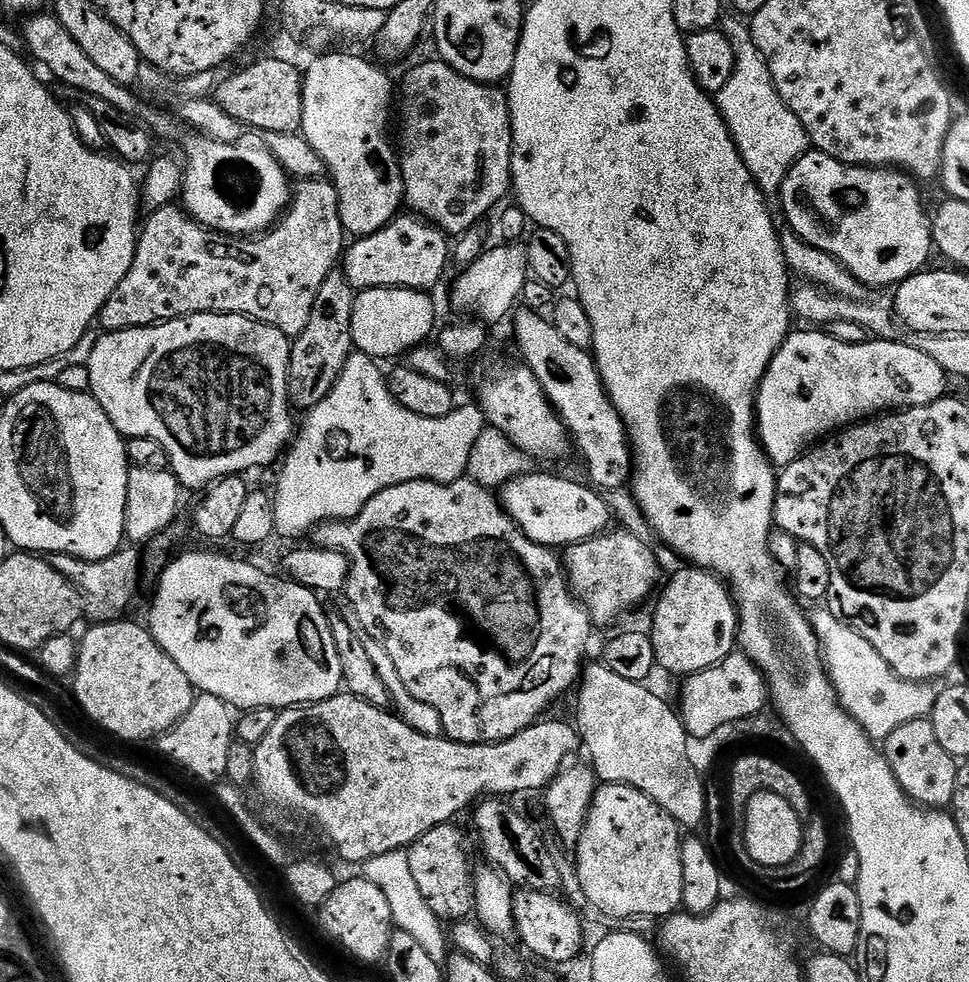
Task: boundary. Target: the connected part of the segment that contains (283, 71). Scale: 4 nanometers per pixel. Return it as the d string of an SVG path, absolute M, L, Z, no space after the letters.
M282 58L276 60L260 60L233 76L222 79L215 85L214 99L230 118L234 118L237 124L245 129L256 128L257 133L262 132L300 132L302 129L302 90L304 89L304 77L301 69L290 66Z

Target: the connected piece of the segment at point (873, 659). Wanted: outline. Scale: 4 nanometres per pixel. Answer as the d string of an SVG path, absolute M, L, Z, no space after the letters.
M820 610L811 613L810 619L819 640L819 652L823 657L824 668L828 671L828 681L836 691L836 699L873 741L883 742L906 722L931 717L938 691L935 683L904 680L894 674L886 658L882 658L882 654L878 654L878 650L874 650L874 646L870 646L862 634L834 618L834 614Z

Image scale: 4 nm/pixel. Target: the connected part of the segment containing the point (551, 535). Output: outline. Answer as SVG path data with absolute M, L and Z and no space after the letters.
M533 470L507 480L499 489L498 499L526 538L553 550L564 550L591 536L599 536L611 525L608 523L612 520L612 512L600 497L603 495L595 487L584 484L567 480L564 476L551 476L548 472Z

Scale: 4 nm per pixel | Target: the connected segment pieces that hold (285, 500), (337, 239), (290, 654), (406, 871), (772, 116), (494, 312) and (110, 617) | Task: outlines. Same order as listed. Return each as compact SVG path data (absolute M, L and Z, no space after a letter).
M353 351L330 394L326 394L326 398L322 398L322 402L305 415L308 417L304 420L304 429L295 433L283 457L284 469L274 491L277 529L314 530L329 520L352 520L374 494L402 482L429 480L449 484L465 479L470 450L474 450L474 442L478 442L486 427L479 403L461 403L446 418L422 418L422 414L414 414L414 410L406 410L406 406L398 403L396 395L388 389L385 373L380 373L380 368L381 365L371 356Z
M328 178L296 180L284 215L255 238L214 232L203 224L197 224L186 215L183 207L175 203L147 213L146 219L148 221L145 224L143 221L139 229L134 262L126 278L118 282L118 290L110 294L106 306L102 306L100 311L98 324L104 332L149 328L152 324L163 324L165 320L190 314L225 312L231 316L248 316L282 330L286 337L294 338L306 330L310 310L314 310L314 298L318 298L318 290L322 282L326 282L326 274L341 263L346 251L346 233L338 214L338 194Z
M184 552L180 557L173 559L158 578L160 584L156 588L156 597L152 600L152 613L146 619L147 627L152 637L178 662L182 674L190 678L197 693L214 694L214 698L222 698L229 706L236 710L251 710L254 708L275 708L283 710L294 708L302 704L317 704L337 695L341 691L344 679L342 678L342 662L338 662L338 650L334 646L334 634L328 625L329 613L324 612L320 605L321 597L310 591L306 586L295 584L294 581L283 575L271 576L263 572L256 564L247 564L244 560L235 560L232 556L223 556L220 552Z
M407 851L391 852L390 854L378 854L378 858L370 858L362 865L363 879L374 882L378 890L386 897L386 902L390 902L390 914L392 923L399 931L410 934L410 938L415 938L434 958L434 962L443 965L450 955L450 940L446 935L445 921L441 920L434 910L430 910L426 898L422 898L422 893L418 891L417 884L410 870Z
M727 25L726 31L734 46L736 69L730 74L726 86L715 93L714 99L757 186L765 197L772 198L784 185L786 174L809 151L810 141L794 110L782 102L778 90L772 85L770 70L758 46L754 46L749 25Z
M500 242L497 245L497 248L482 253L452 284L453 306L464 312L460 314L471 314L488 326L500 324L508 315L508 319L513 315L524 284L530 278L525 245L520 242Z
M124 546L110 558L105 560L80 560L76 556L67 556L61 552L51 553L50 559L54 570L58 570L72 585L76 587L76 593L80 595L83 619L92 624L110 624L114 620L121 619L124 612L132 604L132 595L140 584L140 568L142 572L142 556L135 547Z

